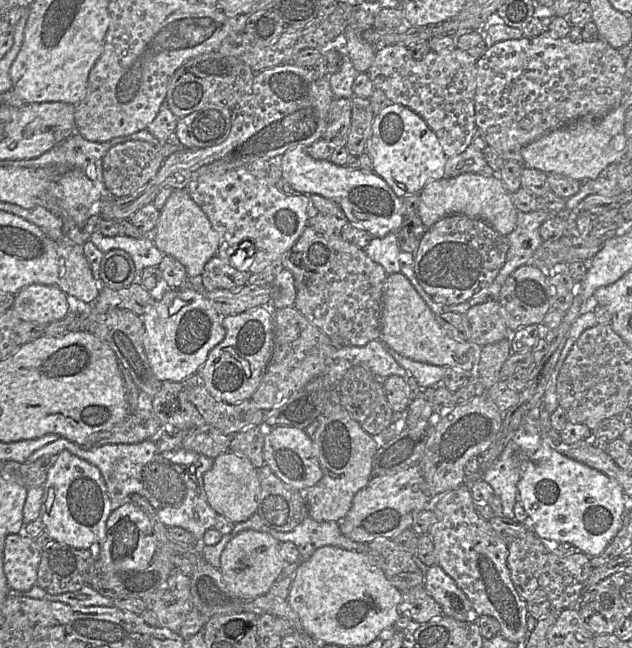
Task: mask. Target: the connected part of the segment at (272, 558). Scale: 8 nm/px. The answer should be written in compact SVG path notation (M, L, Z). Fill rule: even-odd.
M243 530L225 546L220 557L220 572L229 589L243 600L268 593L285 566L280 542L266 532Z

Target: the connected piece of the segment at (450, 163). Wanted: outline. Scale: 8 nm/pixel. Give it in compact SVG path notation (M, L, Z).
M472 143L462 153L447 157L444 176L455 177L468 172L490 177L498 175L486 162L482 150Z

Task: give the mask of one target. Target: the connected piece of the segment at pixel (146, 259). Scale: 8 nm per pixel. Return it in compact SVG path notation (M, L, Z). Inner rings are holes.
M94 231L89 238L101 252L120 249L130 255L135 266L136 280L139 279L146 267L158 267L164 254L155 246L152 235L145 235L140 239L126 235L106 237Z

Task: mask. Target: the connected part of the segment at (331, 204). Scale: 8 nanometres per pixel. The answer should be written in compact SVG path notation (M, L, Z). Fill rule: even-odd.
M318 194L309 195L308 226L323 236L341 236L348 223L341 207L332 200Z

